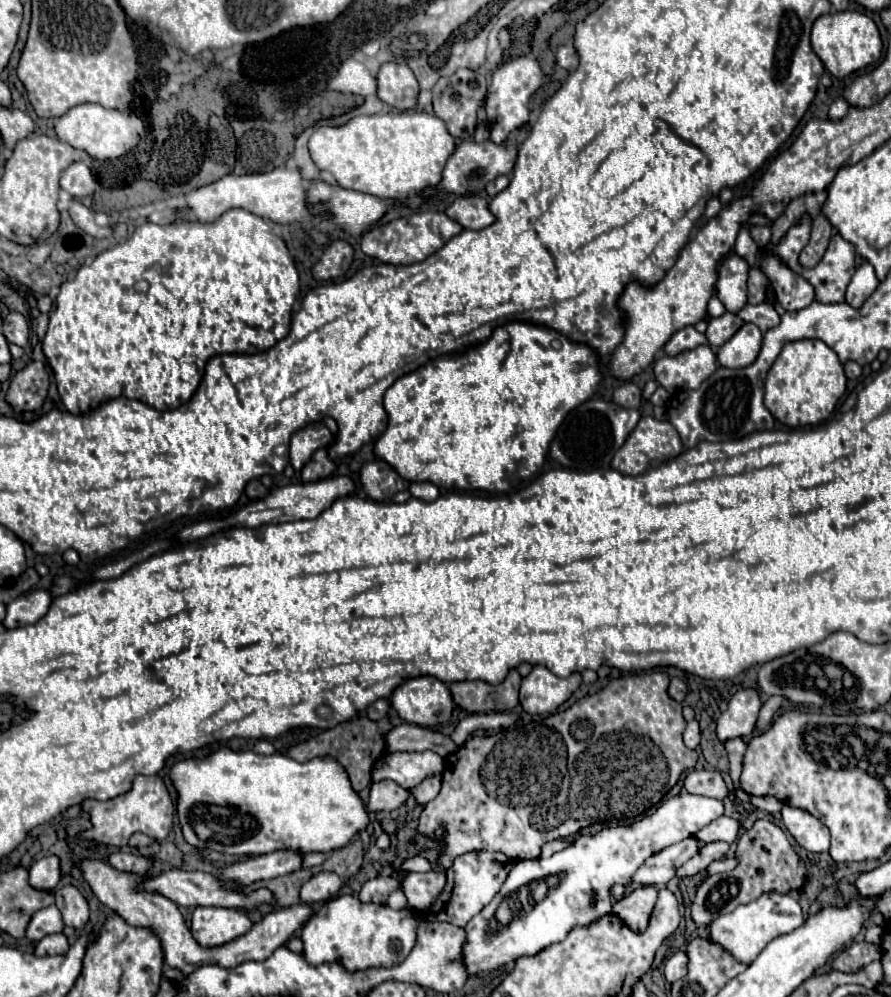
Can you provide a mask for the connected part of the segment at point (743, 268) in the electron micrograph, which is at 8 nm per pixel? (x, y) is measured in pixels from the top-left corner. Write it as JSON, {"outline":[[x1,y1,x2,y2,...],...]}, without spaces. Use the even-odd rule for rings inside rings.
{"outline":[[739,255,723,261,717,275,717,297,727,311,735,313,747,305,747,279,749,263]]}

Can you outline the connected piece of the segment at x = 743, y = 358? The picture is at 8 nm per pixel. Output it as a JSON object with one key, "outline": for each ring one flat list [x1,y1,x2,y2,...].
{"outline":[[745,323,741,331,733,335,733,339,729,339,717,349,719,365,729,369,741,369,751,365,759,355,761,341,763,341,761,329,755,323]]}

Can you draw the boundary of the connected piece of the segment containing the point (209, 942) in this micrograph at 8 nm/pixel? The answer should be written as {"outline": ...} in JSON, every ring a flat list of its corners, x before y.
{"outline":[[197,907,191,917,191,933,201,947,225,945,251,929,247,913,225,907]]}

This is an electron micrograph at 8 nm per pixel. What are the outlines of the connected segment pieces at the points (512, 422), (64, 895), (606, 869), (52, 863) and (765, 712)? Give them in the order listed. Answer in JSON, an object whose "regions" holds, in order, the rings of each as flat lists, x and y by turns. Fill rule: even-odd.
{"regions":[[[509,321,501,327,495,327,493,335,489,339,485,339,483,343,471,345,469,349,465,349,461,353,447,353,437,359,431,359,429,363,417,367,417,371,411,371,411,373,403,375,401,379,397,379,385,395,385,409,389,415,389,425,387,425,385,433,379,437,379,441,375,443,375,453,381,459,385,459,389,465,393,465,397,469,397,473,407,481,431,481,441,489,461,489,461,491,463,489,465,491,481,489,481,491,489,491,489,493,507,493,507,491,515,489,513,485,529,481,541,469,557,427,563,423,565,415,571,409,575,409,577,405,581,405,583,401,591,399,597,393,601,379,603,379,603,373,599,369,599,357,587,343,573,343,569,337,561,335,559,331,553,331,551,327]],[[65,885,61,889,55,891,55,899,57,899,57,909,63,915,65,925,81,929,87,921,89,921,89,905,87,899,79,893,77,887,73,885]],[[679,793,677,797,667,799,661,803,651,815,643,817,631,825,606,826,595,835,579,833,569,847,551,855,549,859,537,857,529,861,517,861,507,875,507,881,501,885,499,893,493,901,483,907,467,925,465,925,465,943,461,949,461,963,469,977,485,977,495,973,497,969,505,967,519,957,537,955,545,947,553,943,561,943,573,927,587,927,601,919,603,915,611,913,611,887,623,885,629,887,633,881,635,871,645,863,647,857,659,853,661,849,695,835,701,827,709,825,717,817,723,815,723,803,719,799],[555,875,559,881,555,887,549,887,547,895,539,903,521,903,517,891,527,887,531,881,547,879],[503,901,515,903,513,917,507,925,499,923,495,917,499,905]],[[57,855,35,861,29,869,29,883,41,891,53,891,61,879,61,865]],[[778,695,769,697,764,702,759,711,757,723,767,723,767,727,772,723,774,715,779,711,783,698]]]}

